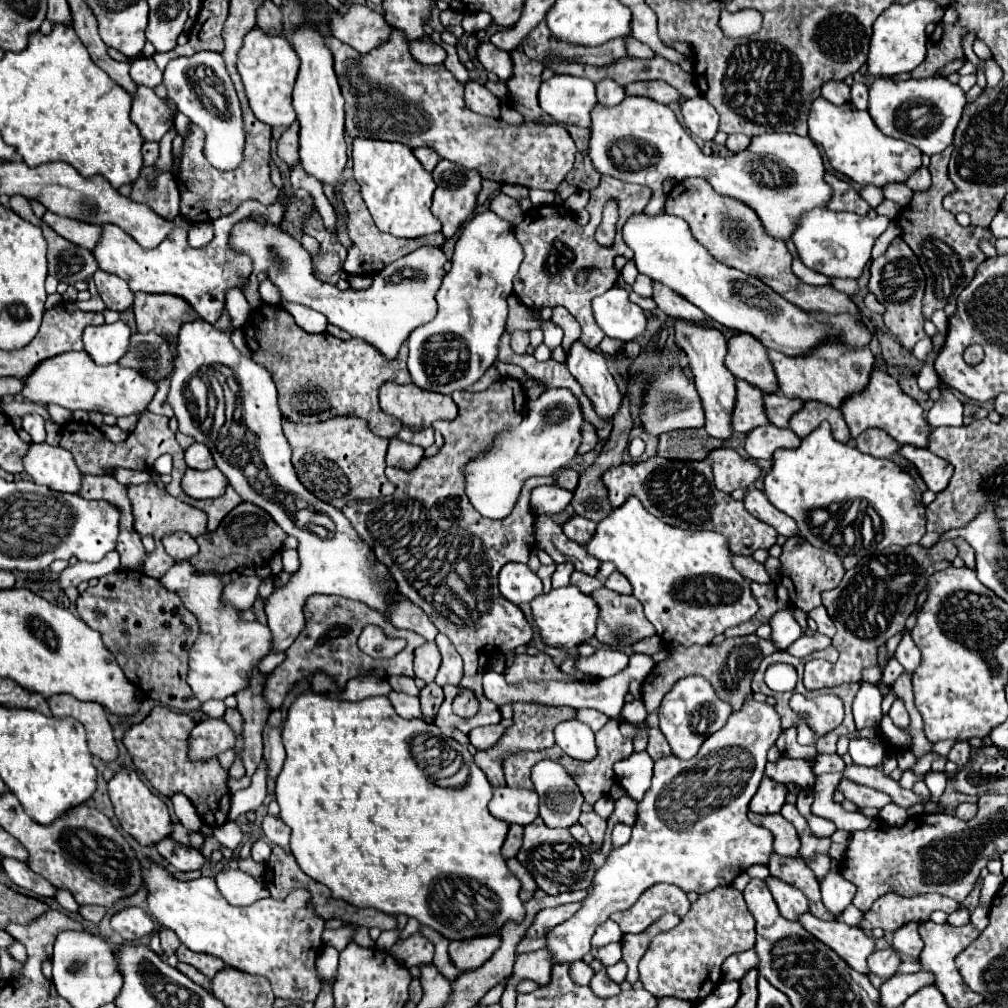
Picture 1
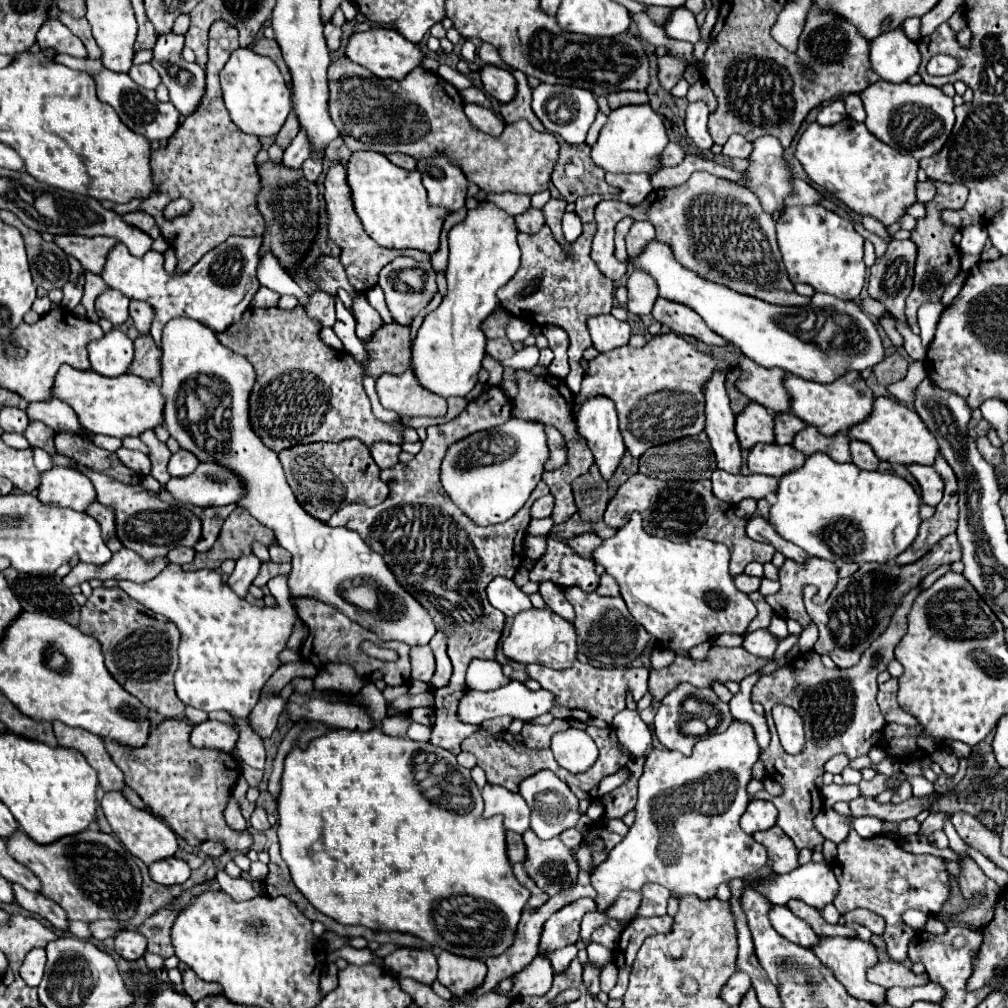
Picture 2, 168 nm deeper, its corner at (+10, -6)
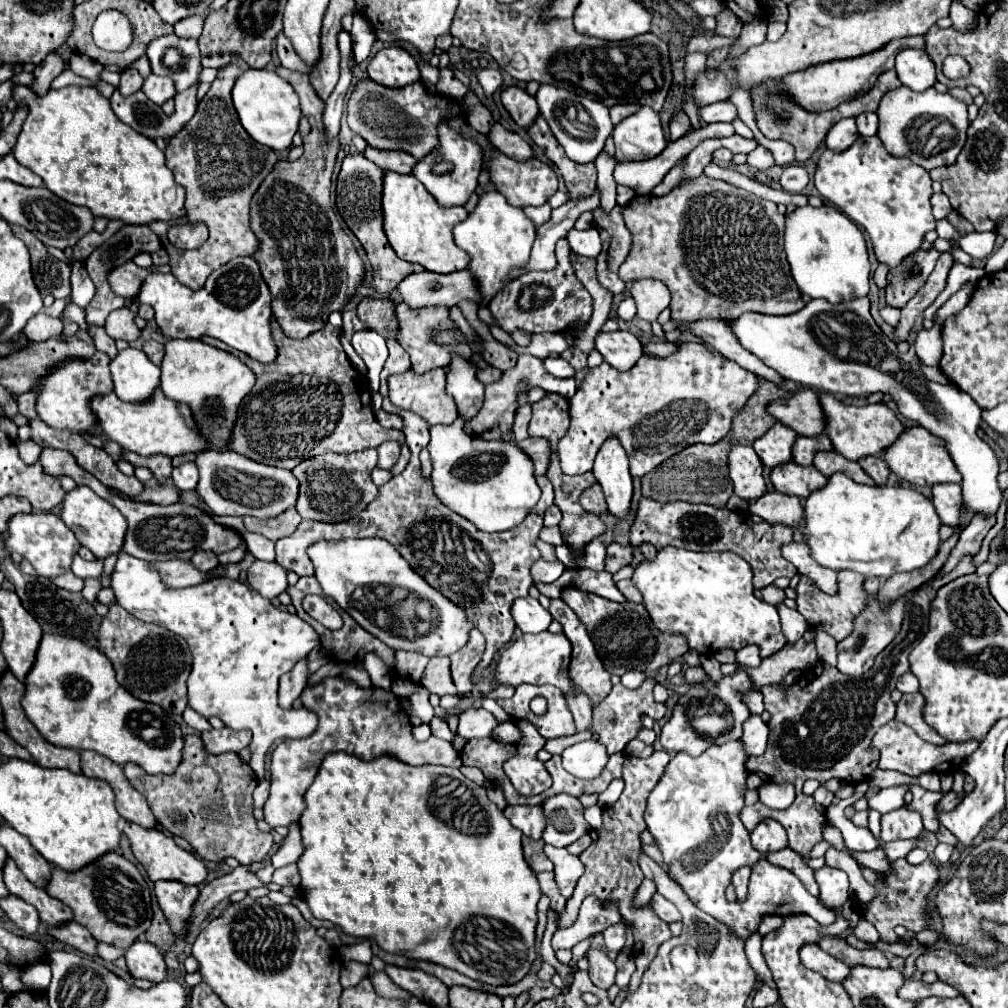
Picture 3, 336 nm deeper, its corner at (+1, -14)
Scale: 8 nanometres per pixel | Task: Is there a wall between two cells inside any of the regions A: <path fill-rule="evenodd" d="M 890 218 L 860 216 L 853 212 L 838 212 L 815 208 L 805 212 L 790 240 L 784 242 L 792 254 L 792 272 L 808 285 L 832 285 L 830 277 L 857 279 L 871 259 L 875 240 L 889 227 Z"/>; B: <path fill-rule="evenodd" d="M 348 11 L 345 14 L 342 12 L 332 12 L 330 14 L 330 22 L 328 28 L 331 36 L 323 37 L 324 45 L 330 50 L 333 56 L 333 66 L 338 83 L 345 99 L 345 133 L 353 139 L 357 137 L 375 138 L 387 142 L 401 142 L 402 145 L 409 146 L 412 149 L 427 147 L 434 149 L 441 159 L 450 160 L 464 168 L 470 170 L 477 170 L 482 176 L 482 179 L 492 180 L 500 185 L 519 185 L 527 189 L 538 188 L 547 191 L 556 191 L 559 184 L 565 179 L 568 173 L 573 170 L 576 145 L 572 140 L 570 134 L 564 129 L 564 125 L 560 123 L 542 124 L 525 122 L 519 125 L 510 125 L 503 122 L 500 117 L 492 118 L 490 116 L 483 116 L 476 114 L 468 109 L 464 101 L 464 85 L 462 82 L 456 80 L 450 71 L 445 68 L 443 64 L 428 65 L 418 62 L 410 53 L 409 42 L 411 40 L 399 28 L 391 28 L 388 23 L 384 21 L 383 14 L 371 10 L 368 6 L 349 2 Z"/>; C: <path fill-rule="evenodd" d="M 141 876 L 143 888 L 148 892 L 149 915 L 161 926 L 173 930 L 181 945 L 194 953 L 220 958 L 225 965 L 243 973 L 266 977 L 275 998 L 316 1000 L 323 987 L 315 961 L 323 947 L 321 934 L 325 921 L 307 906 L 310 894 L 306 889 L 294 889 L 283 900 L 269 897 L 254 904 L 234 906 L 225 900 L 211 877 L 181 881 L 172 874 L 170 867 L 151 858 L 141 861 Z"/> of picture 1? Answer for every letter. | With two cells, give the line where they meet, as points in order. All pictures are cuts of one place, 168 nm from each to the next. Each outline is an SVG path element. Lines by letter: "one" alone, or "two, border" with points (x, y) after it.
A: two, border (792, 238), (799, 258), (808, 267), (829, 277)
B: two, border (391, 28), (389, 35), (383, 41), (365, 53), (343, 43), (336, 37), (330, 36)
C: one

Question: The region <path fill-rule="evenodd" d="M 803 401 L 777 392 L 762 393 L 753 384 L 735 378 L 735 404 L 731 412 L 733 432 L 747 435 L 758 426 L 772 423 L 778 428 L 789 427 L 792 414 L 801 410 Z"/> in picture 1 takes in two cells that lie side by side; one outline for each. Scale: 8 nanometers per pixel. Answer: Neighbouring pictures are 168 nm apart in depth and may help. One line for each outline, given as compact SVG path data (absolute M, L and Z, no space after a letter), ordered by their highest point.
M735 378L735 404L731 412L733 432L747 435L758 426L769 424L763 406L763 393L753 384Z
M777 392L763 393L763 406L769 423L786 429L792 414L801 410L803 401L799 398L788 398Z

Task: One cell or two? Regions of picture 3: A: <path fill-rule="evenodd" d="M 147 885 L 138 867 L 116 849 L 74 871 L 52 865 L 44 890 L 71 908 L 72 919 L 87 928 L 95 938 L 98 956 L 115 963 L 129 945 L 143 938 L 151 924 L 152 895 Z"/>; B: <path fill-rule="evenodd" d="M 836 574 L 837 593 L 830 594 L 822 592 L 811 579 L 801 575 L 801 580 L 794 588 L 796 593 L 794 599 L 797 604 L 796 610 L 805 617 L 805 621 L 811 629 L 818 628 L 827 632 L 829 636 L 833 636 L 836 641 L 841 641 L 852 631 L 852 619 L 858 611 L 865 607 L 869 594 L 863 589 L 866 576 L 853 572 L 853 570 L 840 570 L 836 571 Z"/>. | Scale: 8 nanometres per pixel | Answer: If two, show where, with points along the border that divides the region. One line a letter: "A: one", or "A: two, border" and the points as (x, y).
A: two, border (96, 941), (104, 941), (124, 950)
B: one

